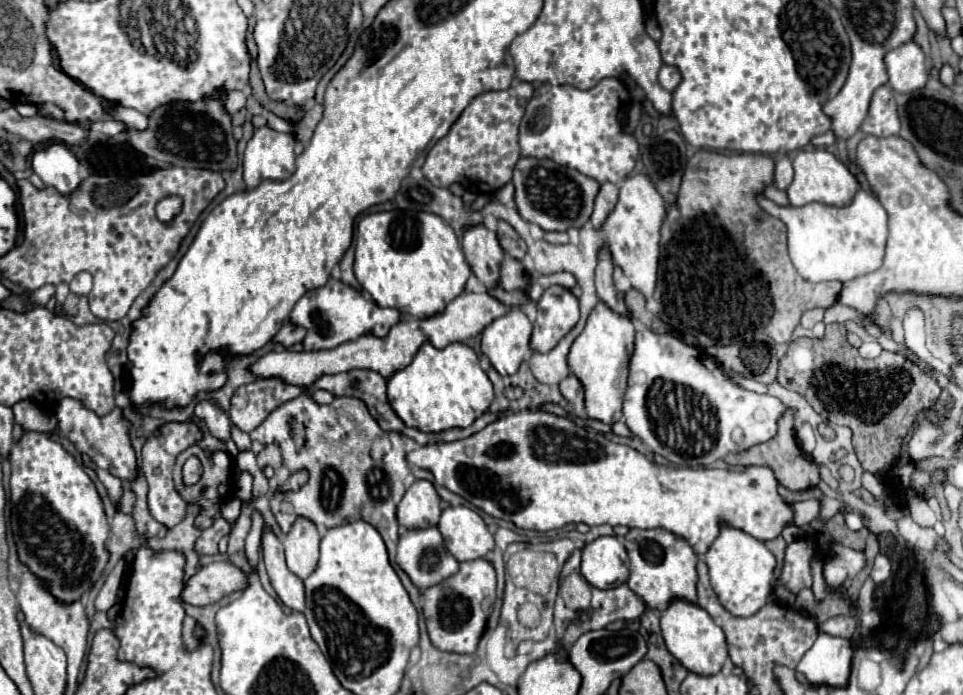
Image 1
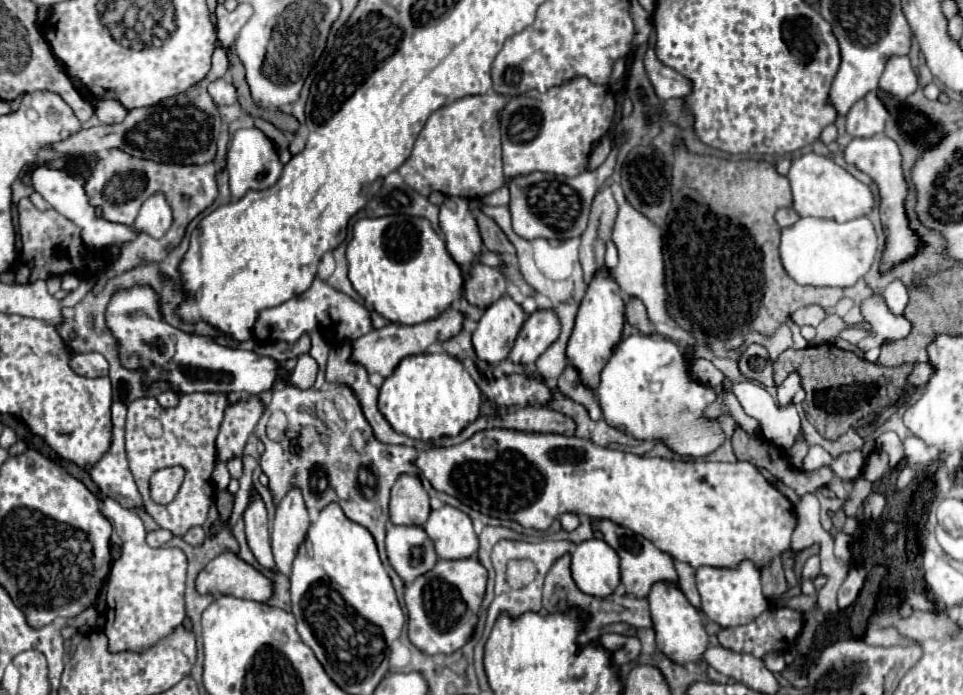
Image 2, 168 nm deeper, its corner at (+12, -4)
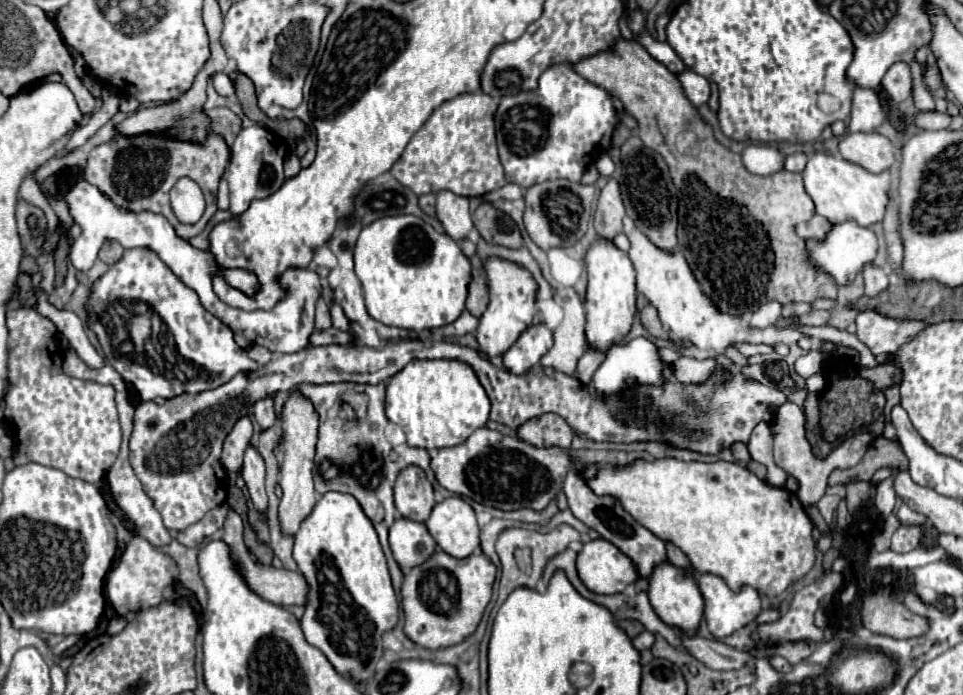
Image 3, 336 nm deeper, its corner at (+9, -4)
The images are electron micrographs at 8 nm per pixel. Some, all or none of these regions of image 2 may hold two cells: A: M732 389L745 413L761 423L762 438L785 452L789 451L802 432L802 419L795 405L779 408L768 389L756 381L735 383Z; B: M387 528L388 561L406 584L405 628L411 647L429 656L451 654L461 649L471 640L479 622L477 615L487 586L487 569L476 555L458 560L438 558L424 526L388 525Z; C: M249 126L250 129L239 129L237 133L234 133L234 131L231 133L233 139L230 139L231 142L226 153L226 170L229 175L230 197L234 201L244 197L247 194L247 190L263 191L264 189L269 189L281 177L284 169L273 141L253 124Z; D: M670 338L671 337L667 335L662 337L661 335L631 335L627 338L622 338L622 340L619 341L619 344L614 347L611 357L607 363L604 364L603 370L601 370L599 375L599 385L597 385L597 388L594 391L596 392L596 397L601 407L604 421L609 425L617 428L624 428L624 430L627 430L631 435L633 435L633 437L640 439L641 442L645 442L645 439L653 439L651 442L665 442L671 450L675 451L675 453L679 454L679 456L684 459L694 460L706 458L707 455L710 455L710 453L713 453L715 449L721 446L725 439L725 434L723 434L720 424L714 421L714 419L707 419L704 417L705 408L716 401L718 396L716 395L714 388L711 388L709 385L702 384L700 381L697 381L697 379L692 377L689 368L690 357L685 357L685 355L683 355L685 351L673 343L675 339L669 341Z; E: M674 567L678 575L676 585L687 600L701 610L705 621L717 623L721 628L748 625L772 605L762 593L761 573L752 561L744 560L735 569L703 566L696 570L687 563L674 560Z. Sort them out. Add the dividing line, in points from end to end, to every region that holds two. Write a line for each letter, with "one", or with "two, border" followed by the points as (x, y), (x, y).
A: one
B: two, border (438, 558), (436, 563), (428, 570), (406, 584)
C: one
D: one
E: two, border (696, 570), (695, 586), (699, 596), (700, 608)

